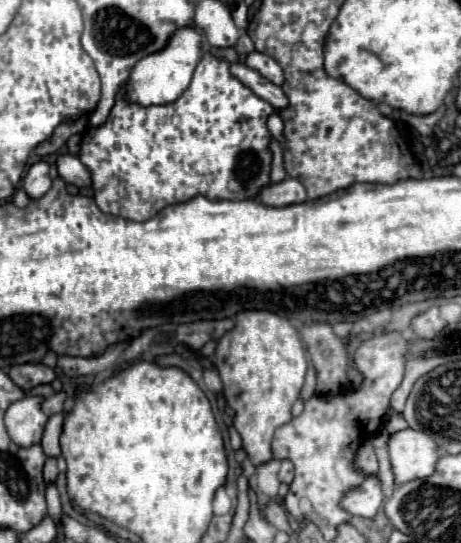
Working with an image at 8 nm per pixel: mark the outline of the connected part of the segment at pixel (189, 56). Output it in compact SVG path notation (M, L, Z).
M196 27L178 29L170 37L164 51L152 53L150 57L144 57L142 61L138 61L138 65L134 65L134 69L130 71L128 83L126 83L126 91L124 91L126 101L142 105L142 107L174 103L186 91L204 49L206 49L206 45L204 45L200 29L196 29Z

